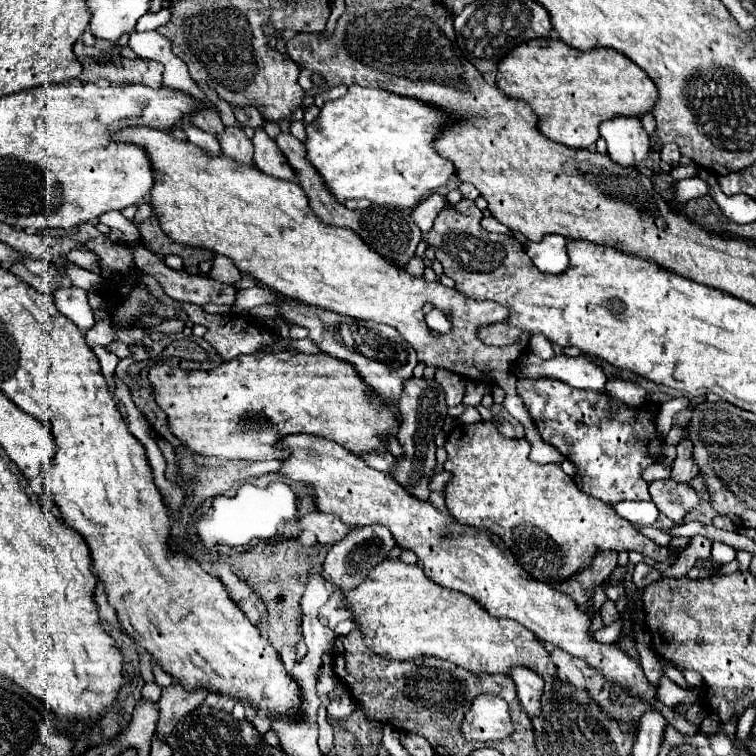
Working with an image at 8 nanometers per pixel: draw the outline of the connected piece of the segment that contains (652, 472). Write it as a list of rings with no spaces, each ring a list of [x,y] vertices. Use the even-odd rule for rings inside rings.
[[[654,462],[650,464],[648,468],[642,470],[642,478],[646,482],[654,482],[654,480],[662,480],[662,478],[670,478],[670,470],[664,468],[660,462]]]

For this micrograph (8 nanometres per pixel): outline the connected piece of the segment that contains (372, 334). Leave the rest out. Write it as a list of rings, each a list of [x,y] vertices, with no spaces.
[[[286,300],[284,304],[278,304],[278,308],[282,318],[288,320],[288,324],[308,328],[310,338],[322,348],[322,352],[352,364],[358,370],[362,382],[366,382],[388,406],[396,406],[398,396],[402,392],[402,382],[412,378],[412,370],[418,364],[414,348],[406,344],[406,340],[396,328],[378,322],[368,324],[364,320],[354,320],[350,316],[334,314],[294,300]]]

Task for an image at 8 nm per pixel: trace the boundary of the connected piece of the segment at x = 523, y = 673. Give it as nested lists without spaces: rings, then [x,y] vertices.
[[[516,666],[510,672],[510,678],[516,684],[518,698],[524,704],[526,714],[528,716],[538,716],[542,712],[540,696],[542,696],[542,688],[544,688],[544,678],[540,674],[536,674],[534,670],[528,670],[524,666]]]

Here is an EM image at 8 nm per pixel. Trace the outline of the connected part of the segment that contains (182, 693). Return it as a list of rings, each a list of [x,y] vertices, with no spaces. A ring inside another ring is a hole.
[[[178,682],[162,690],[162,698],[158,700],[158,722],[156,722],[156,736],[166,742],[170,732],[174,730],[174,724],[188,716],[194,708],[198,708],[204,702],[206,692],[198,690],[194,694],[186,692]]]

